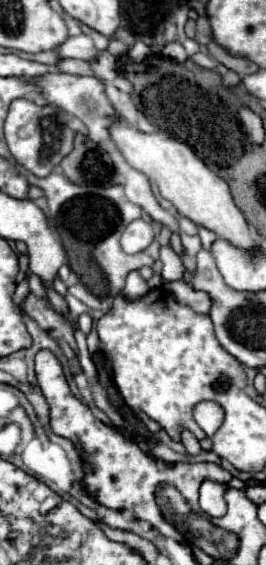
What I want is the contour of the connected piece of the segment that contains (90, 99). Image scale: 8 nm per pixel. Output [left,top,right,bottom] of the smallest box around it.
[39,74,115,142]

